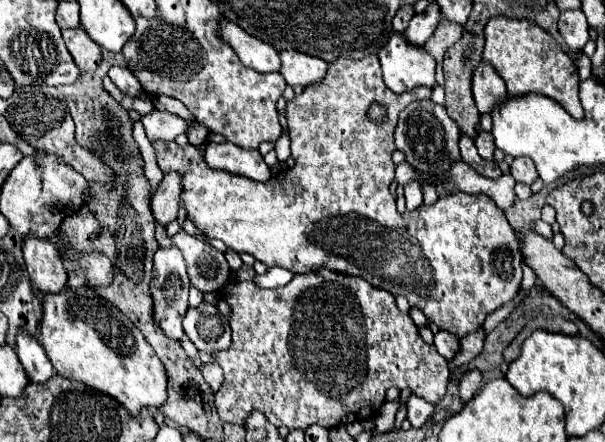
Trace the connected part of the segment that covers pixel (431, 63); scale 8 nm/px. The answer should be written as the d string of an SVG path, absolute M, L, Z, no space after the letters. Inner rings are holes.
M393 32L389 42L379 50L385 84L401 94L417 86L435 86L435 60L423 46L411 46L411 42Z

